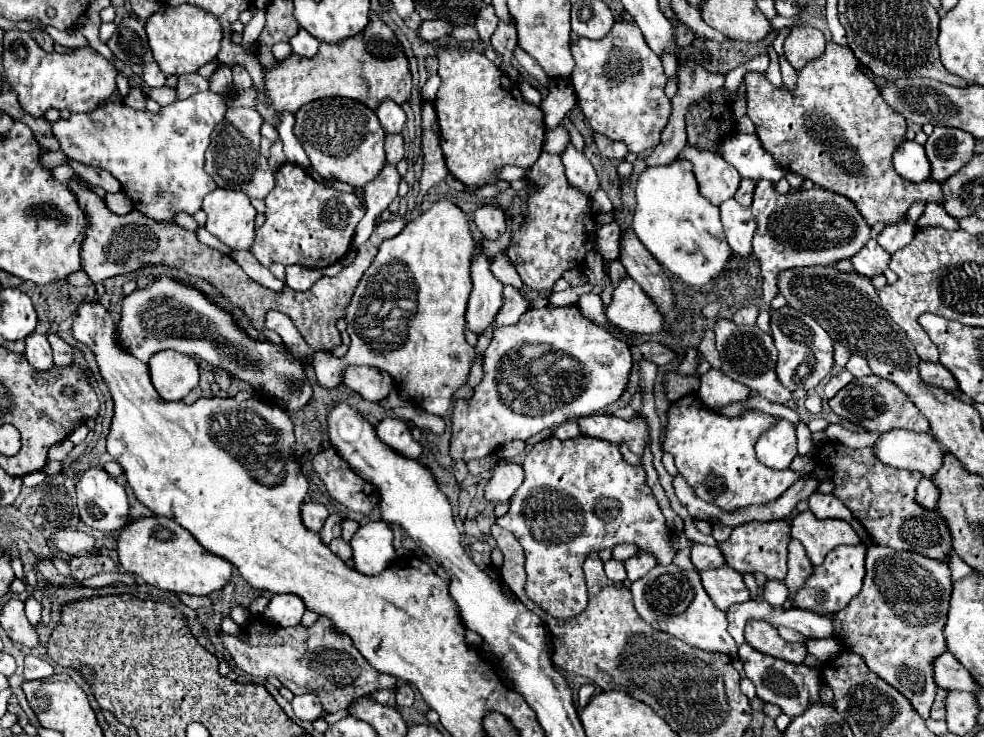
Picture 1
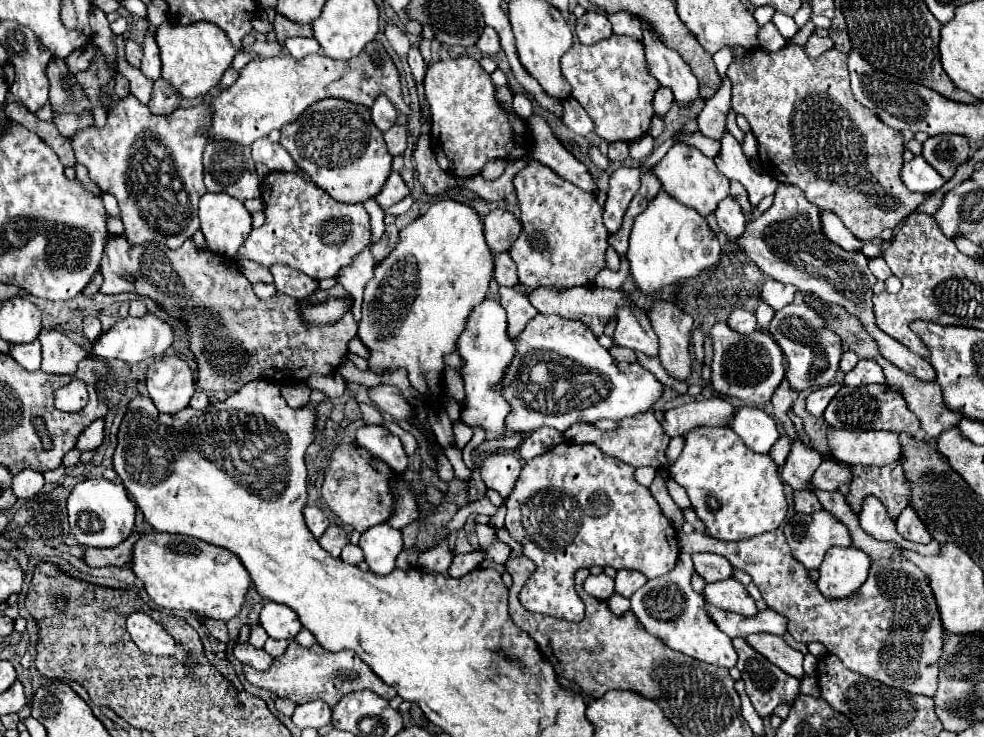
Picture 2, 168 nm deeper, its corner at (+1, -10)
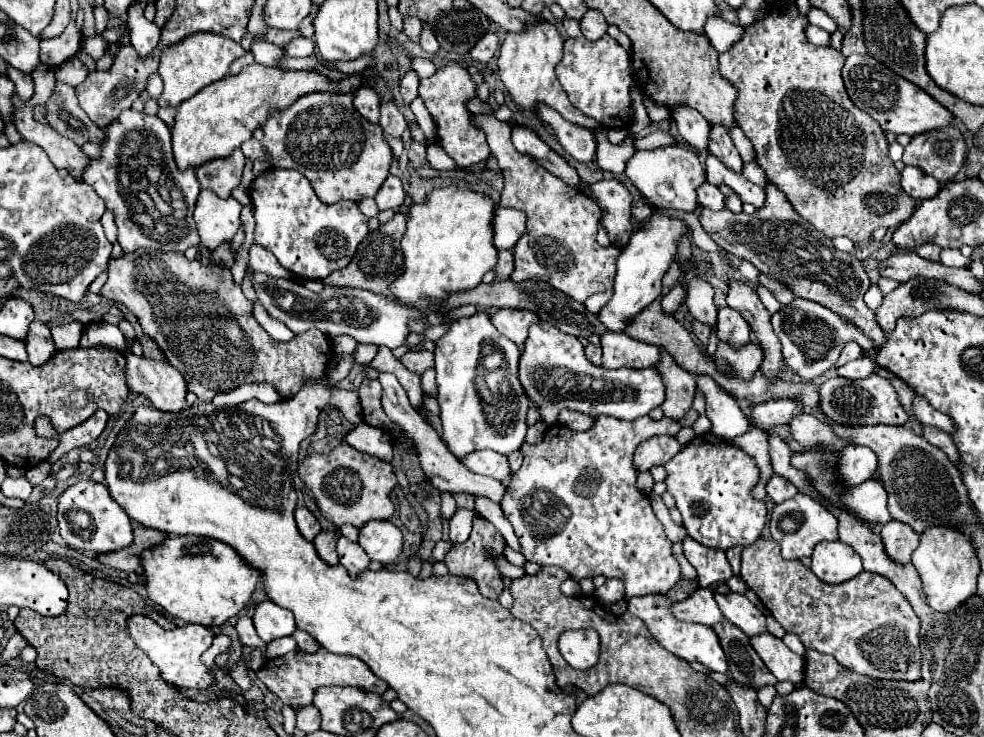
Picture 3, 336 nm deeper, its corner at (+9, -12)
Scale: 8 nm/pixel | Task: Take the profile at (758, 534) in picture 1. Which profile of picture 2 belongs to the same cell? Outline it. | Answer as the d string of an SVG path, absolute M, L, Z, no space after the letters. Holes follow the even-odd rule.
M772 530L744 542L722 542L722 540L704 536L700 532L692 532L692 534L678 532L678 542L682 552L688 552L688 554L716 552L726 556L734 568L746 570L752 576L754 584L760 588L760 594L766 600L768 608L786 616L788 632L794 636L794 640L804 644L820 642L828 648L830 654L838 656L846 668L858 674L864 674L868 678L880 680L882 684L888 684L906 692L914 692L914 694L934 696L938 686L938 658L942 654L944 628L942 628L934 594L928 586L928 578L914 562L904 558L872 562L870 574L866 582L858 588L858 592L846 596L846 600L826 600L826 596L818 592L816 582L808 576L808 570L802 568L802 564L798 564L798 560L794 560L794 556L790 554L782 530Z

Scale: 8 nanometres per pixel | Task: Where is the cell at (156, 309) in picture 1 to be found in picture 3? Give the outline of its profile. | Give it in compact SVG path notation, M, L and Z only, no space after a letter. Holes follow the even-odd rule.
M92 322L86 324L84 334L80 338L80 348L110 348L110 350L118 350L122 354L132 352L136 356L142 356L142 342L140 338L126 338L122 334L122 330L116 324L108 324L108 322Z

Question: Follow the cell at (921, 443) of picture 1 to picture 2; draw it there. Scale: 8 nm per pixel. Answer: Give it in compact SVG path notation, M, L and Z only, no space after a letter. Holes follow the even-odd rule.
M826 428L830 454L846 464L862 466L886 466L900 460L902 446L896 432L854 432L846 428Z

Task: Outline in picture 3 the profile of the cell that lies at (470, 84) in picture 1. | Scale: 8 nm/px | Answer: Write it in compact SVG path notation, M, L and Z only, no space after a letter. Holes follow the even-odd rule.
M446 64L438 68L432 76L420 80L420 98L424 100L432 120L436 124L436 144L444 148L444 152L460 166L468 168L478 162L484 162L490 156L490 148L486 144L486 134L474 126L472 112L468 110L468 100L476 98L478 84L472 80L466 68L460 64Z

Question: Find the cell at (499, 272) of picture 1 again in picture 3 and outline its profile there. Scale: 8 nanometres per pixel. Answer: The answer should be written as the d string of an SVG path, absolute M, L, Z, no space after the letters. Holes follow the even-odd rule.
M502 250L502 252L498 252L498 264L494 266L494 274L496 274L496 278L506 280L506 278L510 278L512 270L514 270L514 258L512 258L512 252L510 252L510 250Z

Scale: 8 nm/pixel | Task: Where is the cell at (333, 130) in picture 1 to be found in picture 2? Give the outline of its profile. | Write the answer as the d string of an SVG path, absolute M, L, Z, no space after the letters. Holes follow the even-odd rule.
M326 98L306 108L294 124L280 128L280 144L288 150L294 164L338 202L350 204L374 198L392 172L392 156L382 132L370 118L370 110L342 98Z

